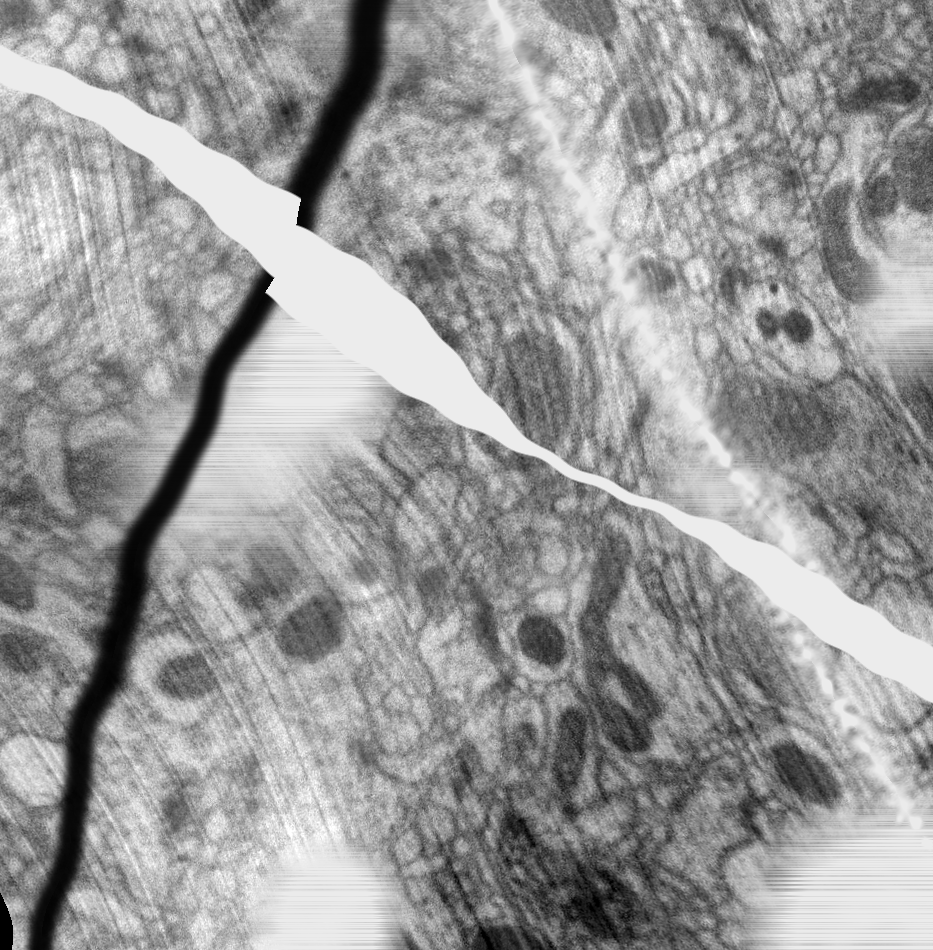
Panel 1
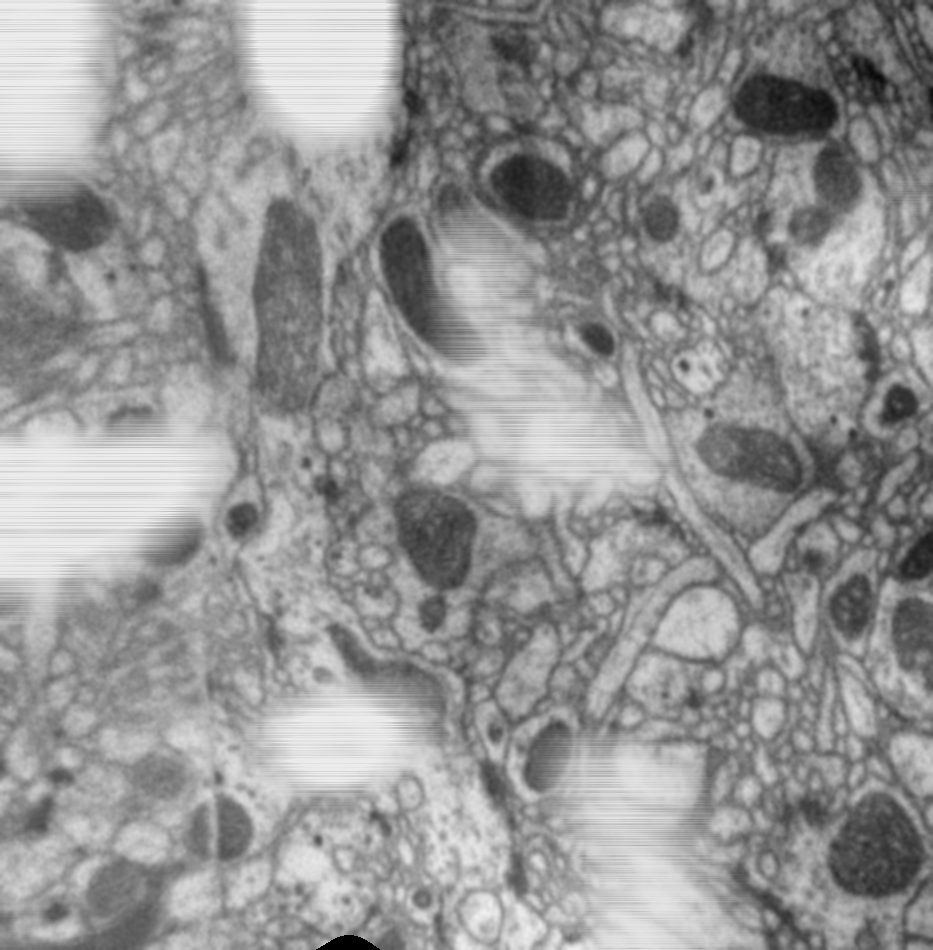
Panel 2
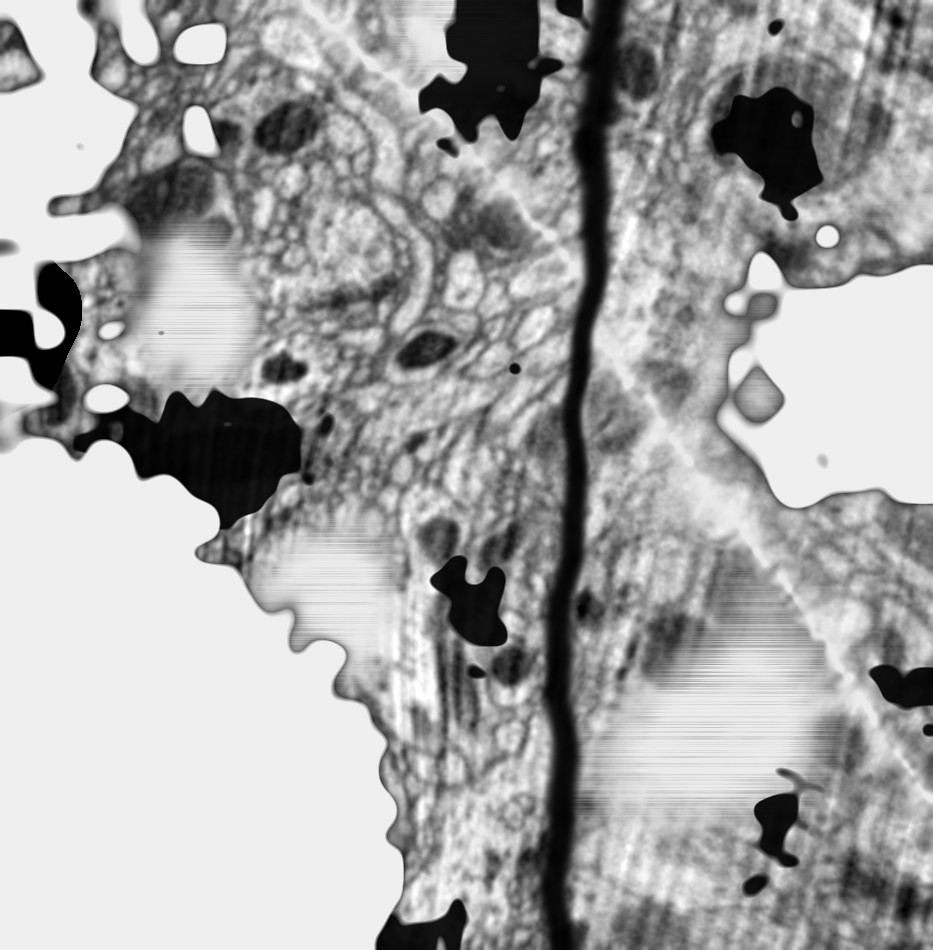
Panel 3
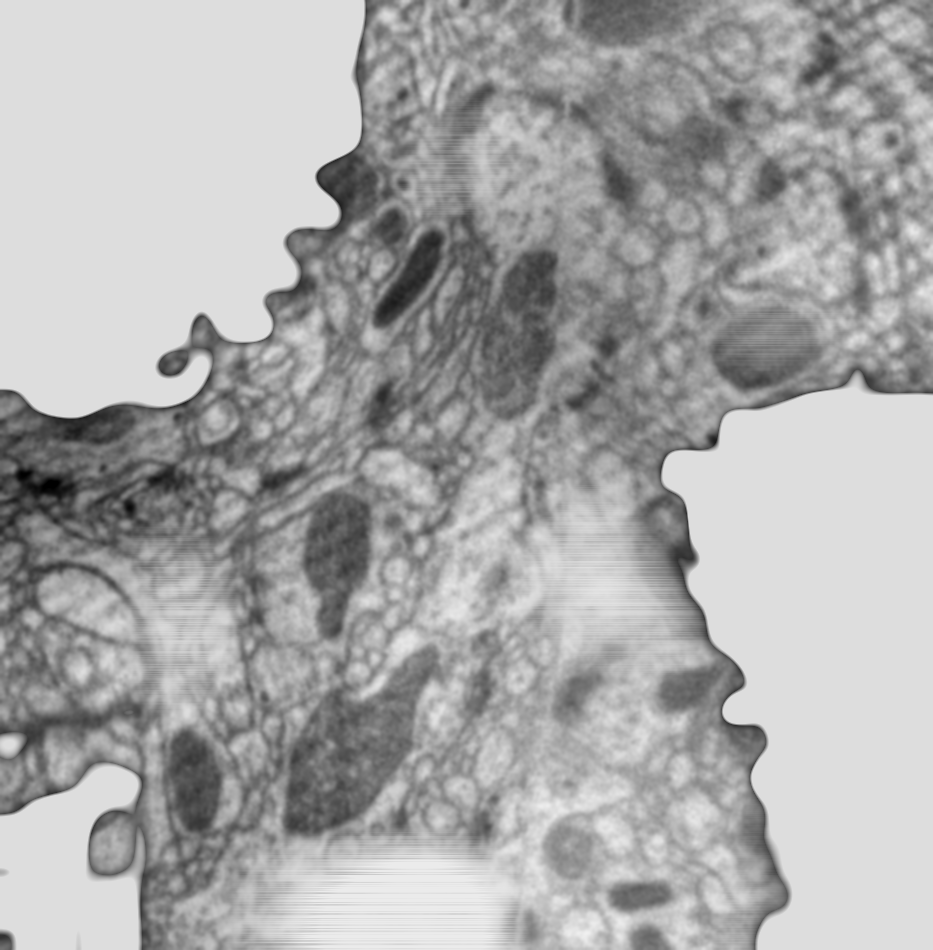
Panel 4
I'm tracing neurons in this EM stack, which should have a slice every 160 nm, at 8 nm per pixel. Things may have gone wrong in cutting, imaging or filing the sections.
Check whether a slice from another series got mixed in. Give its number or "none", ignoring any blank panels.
none

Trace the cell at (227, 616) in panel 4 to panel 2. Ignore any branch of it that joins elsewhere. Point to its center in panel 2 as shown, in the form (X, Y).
(524, 684)

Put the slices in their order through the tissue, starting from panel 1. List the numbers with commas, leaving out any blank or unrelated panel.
1, 3, 2, 4

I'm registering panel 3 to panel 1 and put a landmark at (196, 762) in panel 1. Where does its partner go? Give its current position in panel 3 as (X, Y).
(807, 824)

